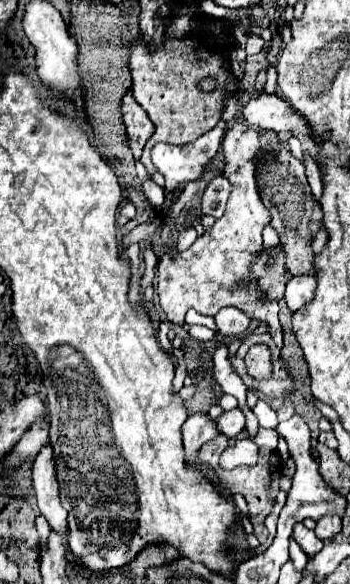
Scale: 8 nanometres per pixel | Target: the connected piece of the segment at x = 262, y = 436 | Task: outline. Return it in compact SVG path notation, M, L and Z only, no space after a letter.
M259 426L259 430L255 432L255 436L251 438L257 446L265 446L265 448L269 448L269 450L277 450L277 438L279 438L279 434L275 432L275 430L267 430L267 428L261 428Z

